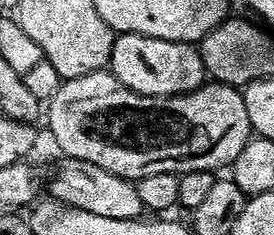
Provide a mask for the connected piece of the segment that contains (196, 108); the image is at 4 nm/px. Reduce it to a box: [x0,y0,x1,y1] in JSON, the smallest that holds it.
[46,70,253,180]

